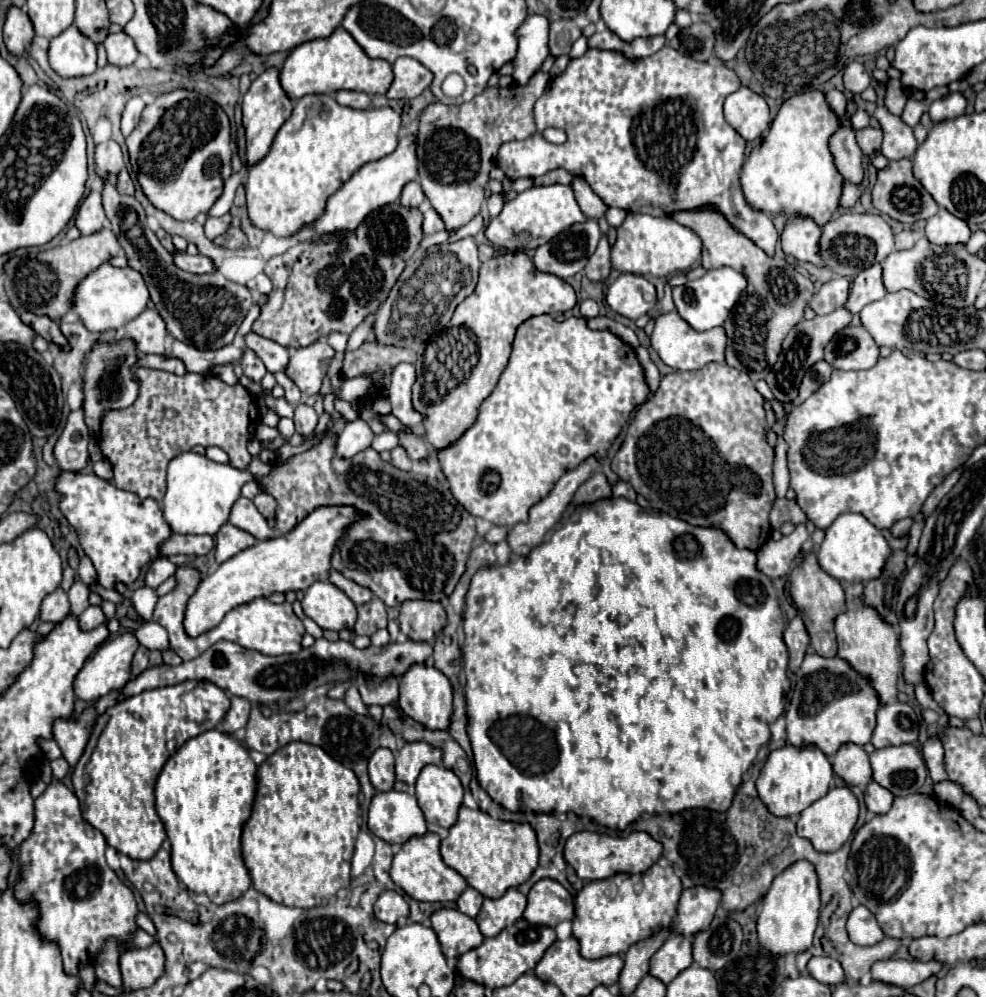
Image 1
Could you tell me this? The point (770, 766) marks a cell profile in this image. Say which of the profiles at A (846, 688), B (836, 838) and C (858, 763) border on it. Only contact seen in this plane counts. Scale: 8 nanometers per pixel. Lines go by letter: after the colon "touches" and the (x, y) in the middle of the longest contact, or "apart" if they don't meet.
A: touches (810, 744)
B: touches (814, 802)
C: touches (831, 765)

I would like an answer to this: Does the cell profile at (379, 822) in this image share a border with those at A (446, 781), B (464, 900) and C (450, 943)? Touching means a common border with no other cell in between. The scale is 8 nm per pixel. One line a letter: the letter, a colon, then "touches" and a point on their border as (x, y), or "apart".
A: touches (419, 808)
B: apart
C: apart

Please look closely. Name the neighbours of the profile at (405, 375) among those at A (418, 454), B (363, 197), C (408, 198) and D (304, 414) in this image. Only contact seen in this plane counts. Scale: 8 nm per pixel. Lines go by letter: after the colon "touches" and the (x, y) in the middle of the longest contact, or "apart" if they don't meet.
A: touches (413, 427)
B: apart
C: apart
D: apart

